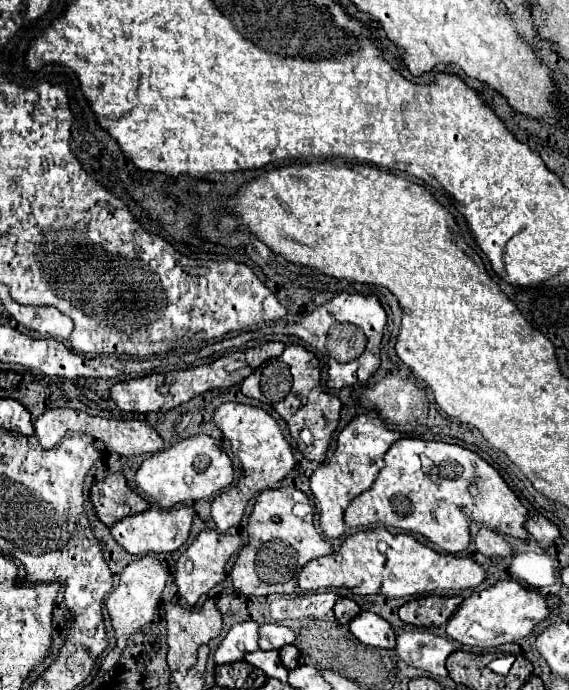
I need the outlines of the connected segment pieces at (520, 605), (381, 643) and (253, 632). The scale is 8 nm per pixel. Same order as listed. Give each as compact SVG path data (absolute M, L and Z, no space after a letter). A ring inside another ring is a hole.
M501 580L493 586L489 586L485 590L477 590L469 598L465 598L463 604L457 608L457 612L451 616L451 620L447 622L445 630L453 640L457 640L461 644L495 648L495 646L501 646L501 644L507 644L507 642L517 642L519 638L525 638L525 636L533 634L535 626L539 622L543 622L547 616L549 616L549 606L547 606L547 600L539 592L535 592L531 588L525 588L517 580ZM471 624L479 624L481 628L493 632L495 638L491 638L491 640L471 638L469 636Z
M361 612L351 622L351 632L365 646L395 648L395 634L393 634L391 624L387 620L383 620L381 616L377 616L377 614Z
M257 622L233 624L215 652L215 662L217 664L241 662L245 654L259 648L257 638L259 638L259 624Z

